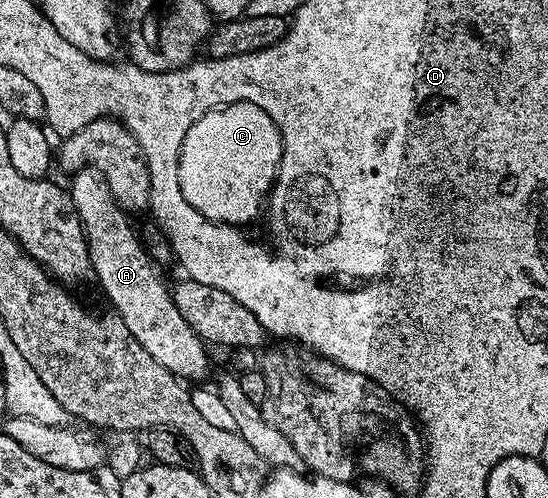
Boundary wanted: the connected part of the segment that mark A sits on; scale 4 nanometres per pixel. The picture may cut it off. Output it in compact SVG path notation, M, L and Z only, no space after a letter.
M82 168L72 177L71 195L77 216L85 228L89 243L89 257L93 263L92 275L97 276L105 296L110 300L112 311L131 330L135 342L159 362L172 376L182 381L201 382L209 372L207 345L183 322L183 314L173 301L172 291L157 277L154 261L143 240L137 237L130 217L111 194L103 174L93 168Z

